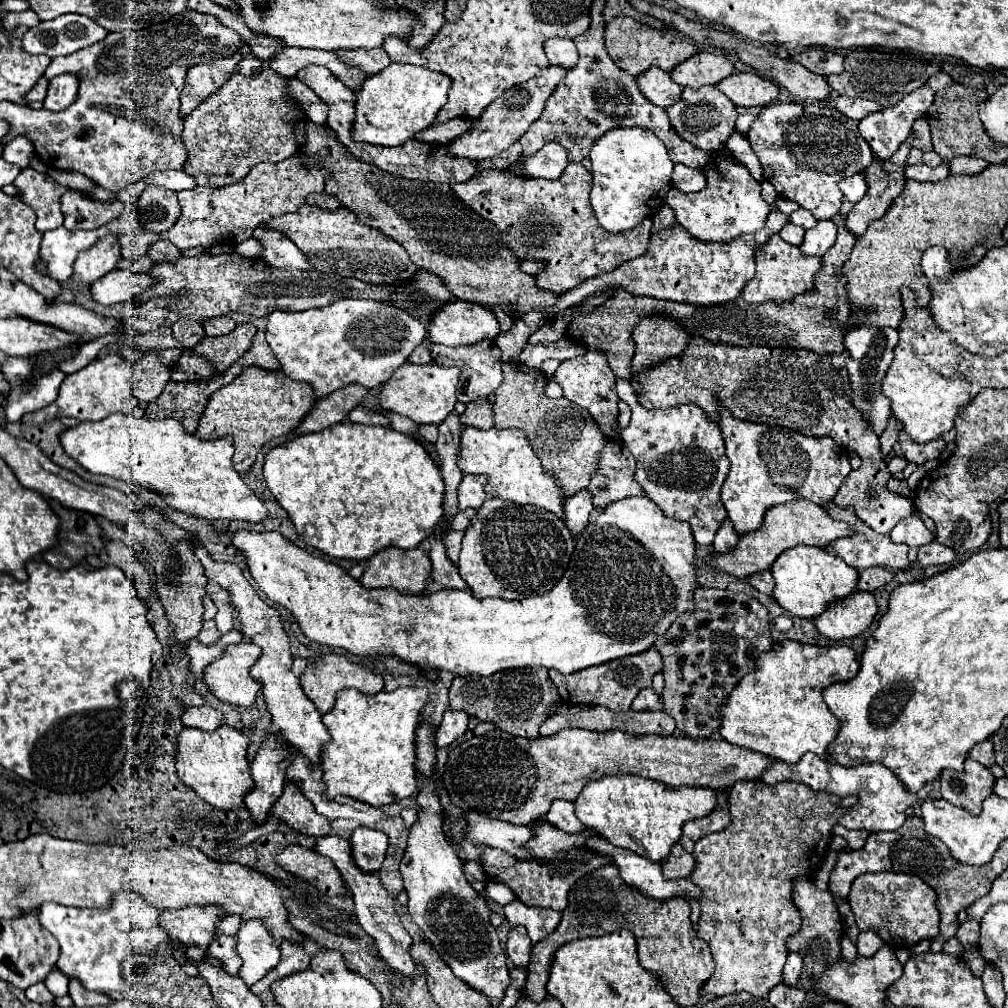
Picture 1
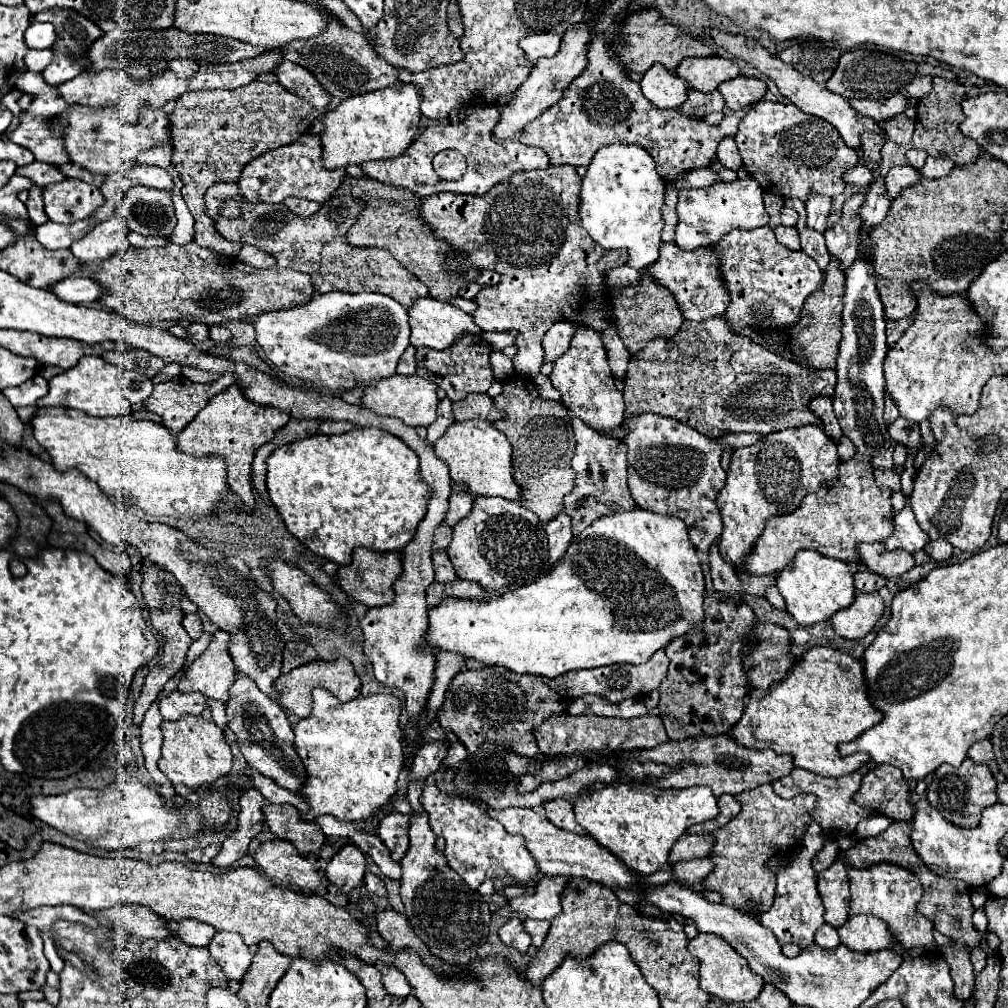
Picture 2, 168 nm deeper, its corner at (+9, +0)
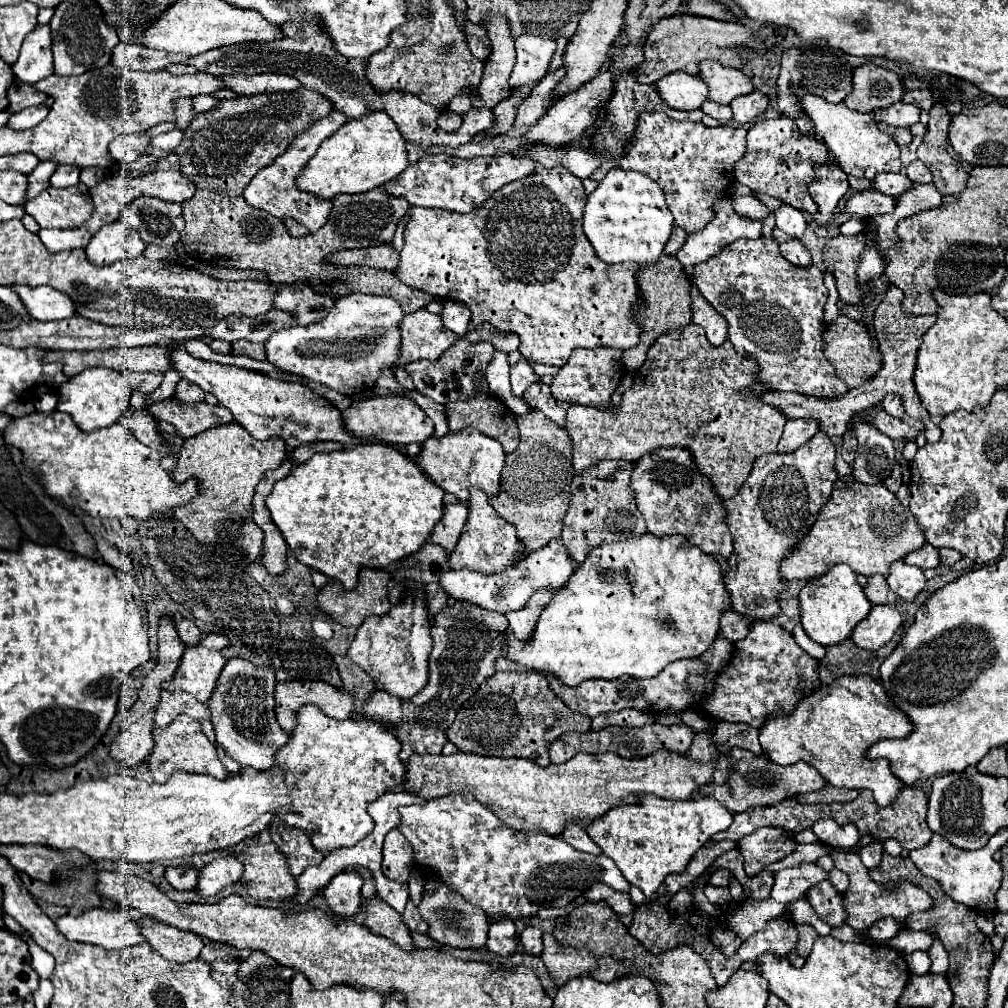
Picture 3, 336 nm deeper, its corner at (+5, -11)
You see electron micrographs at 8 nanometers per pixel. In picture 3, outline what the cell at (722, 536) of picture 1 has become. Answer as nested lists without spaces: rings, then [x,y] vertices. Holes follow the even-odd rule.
[[[724,610],[720,616],[720,632],[722,632],[722,636],[726,636],[732,642],[746,638],[750,624],[752,624],[752,620],[738,614],[736,610]]]

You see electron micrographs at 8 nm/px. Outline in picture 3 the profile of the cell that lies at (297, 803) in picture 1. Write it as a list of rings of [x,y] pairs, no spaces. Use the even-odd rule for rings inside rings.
[[[286,828],[284,834],[270,830],[270,840],[280,848],[280,852],[286,854],[290,872],[294,876],[300,876],[306,866],[320,864],[324,858],[324,854],[312,846],[310,836],[306,836],[302,830]]]

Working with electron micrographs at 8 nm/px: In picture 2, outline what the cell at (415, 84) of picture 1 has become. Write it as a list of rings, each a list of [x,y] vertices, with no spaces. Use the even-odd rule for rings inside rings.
[[[402,83],[400,89],[386,87],[342,101],[322,119],[322,167],[334,171],[346,169],[348,165],[362,165],[366,161],[400,157],[416,137],[422,117],[420,101],[422,97],[418,95],[418,89],[406,83]]]

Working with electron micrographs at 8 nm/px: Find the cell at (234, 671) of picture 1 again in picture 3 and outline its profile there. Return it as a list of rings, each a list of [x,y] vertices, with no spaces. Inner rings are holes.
[[[212,632],[202,636],[200,646],[186,648],[180,660],[180,666],[170,682],[164,684],[166,690],[184,690],[192,694],[196,700],[206,704],[212,698],[218,676],[226,666],[226,658],[222,656],[222,648],[226,648],[230,640],[220,632]]]

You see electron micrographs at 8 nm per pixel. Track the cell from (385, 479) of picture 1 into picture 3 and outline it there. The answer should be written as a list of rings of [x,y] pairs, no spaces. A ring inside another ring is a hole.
[[[360,444],[360,446],[354,446],[354,448],[348,448],[348,450],[336,450],[336,452],[330,452],[330,454],[314,454],[308,462],[304,464],[298,464],[284,480],[278,480],[272,488],[272,494],[266,498],[266,506],[272,514],[272,520],[274,524],[280,528],[288,548],[292,550],[292,554],[296,556],[298,562],[334,578],[334,580],[340,580],[344,588],[354,588],[356,582],[358,582],[358,570],[362,566],[368,566],[368,568],[386,568],[390,562],[396,562],[400,558],[406,558],[414,552],[418,552],[426,540],[430,538],[434,526],[440,522],[442,514],[444,514],[444,490],[438,488],[430,478],[426,478],[426,474],[420,470],[420,466],[416,466],[414,460],[410,460],[408,456],[404,456],[402,452],[398,452],[396,448],[388,446],[388,444]]]

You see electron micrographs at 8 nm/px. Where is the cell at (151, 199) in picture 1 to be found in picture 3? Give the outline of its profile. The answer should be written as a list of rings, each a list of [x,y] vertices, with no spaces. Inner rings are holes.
[[[140,196],[134,200],[124,210],[122,220],[136,228],[144,244],[156,244],[162,248],[174,248],[184,228],[180,204],[150,196]]]

